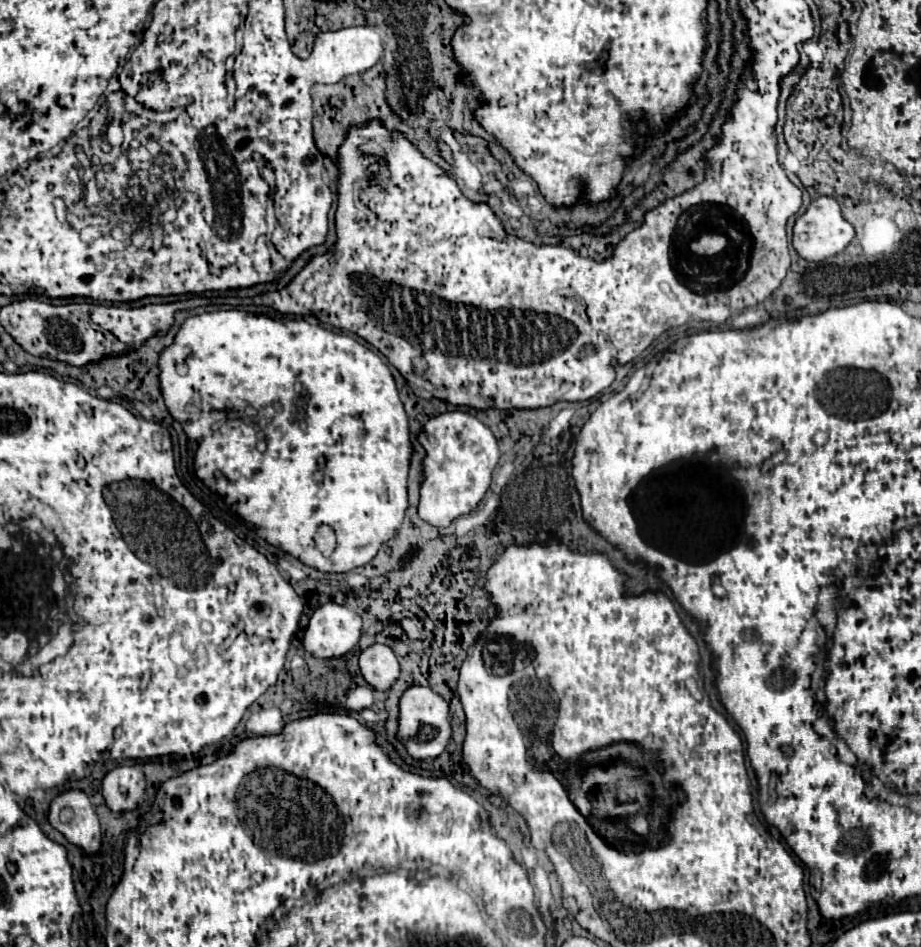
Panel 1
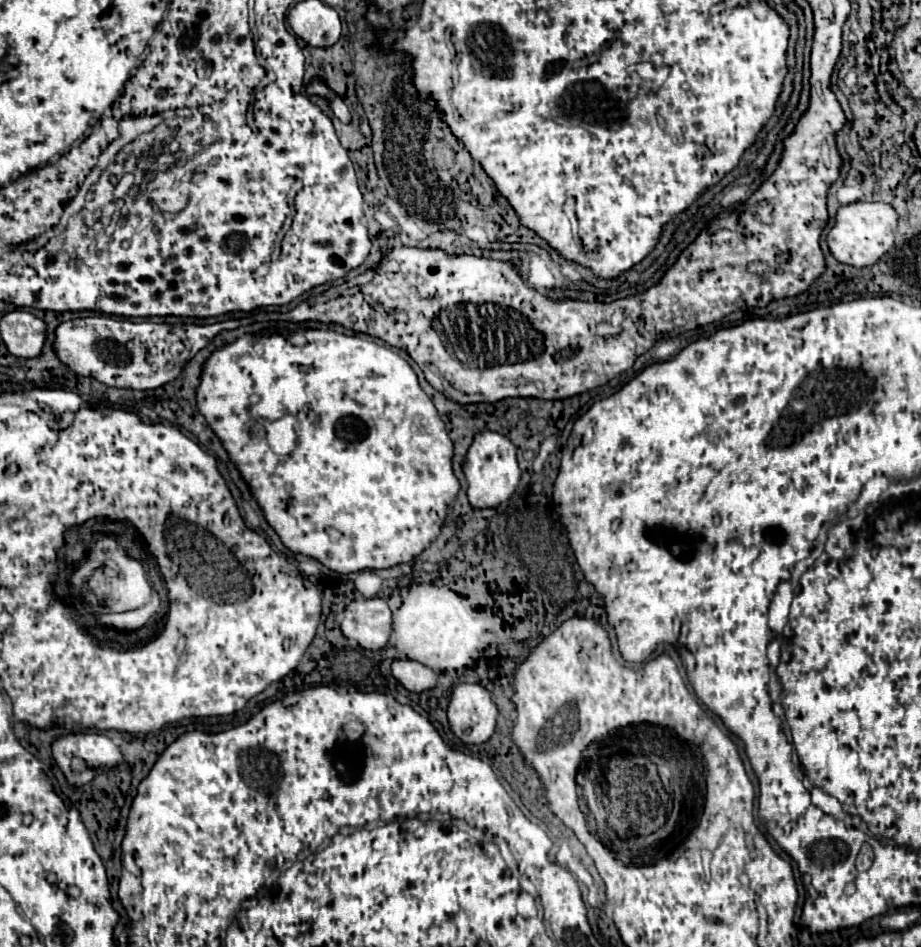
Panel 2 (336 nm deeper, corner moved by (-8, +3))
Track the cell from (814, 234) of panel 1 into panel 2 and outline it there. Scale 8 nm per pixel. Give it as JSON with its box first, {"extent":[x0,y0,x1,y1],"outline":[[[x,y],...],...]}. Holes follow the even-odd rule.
{"extent":[826,202,898,268],"outline":[[[852,202],[838,208],[836,224],[832,226],[826,242],[832,256],[838,262],[864,268],[878,262],[878,258],[892,248],[896,224],[898,224],[898,216],[892,206],[884,202]]]}

